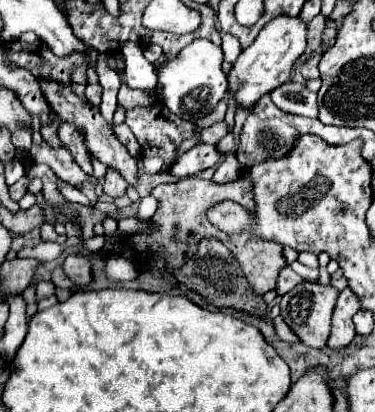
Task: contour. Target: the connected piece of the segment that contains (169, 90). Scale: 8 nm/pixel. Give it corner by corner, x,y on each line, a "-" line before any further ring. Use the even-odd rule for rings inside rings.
194,39
188,47
184,47
178,57
170,63
162,63
156,67
158,71
158,97
160,101
180,119
190,119
192,123
200,121
202,117
206,117
212,111
212,105
216,105
228,91
228,79
226,73
222,71
222,61
224,61
224,53
220,47
216,47
214,43
206,41
206,39

